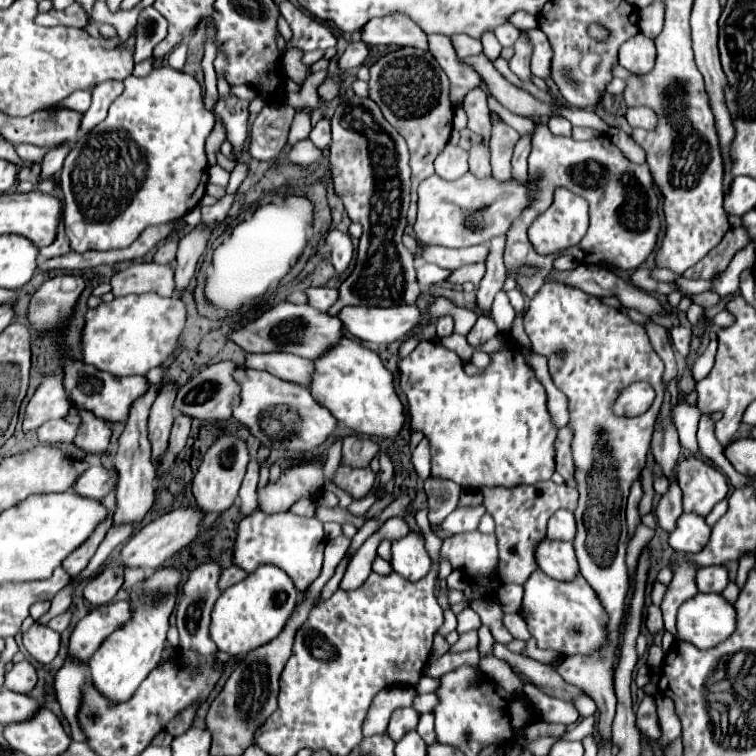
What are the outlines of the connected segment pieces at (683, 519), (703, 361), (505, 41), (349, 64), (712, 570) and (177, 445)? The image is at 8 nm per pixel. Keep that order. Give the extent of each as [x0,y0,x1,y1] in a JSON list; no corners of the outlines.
[[669,513,711,551],[691,339,717,381],[495,23,519,47],[339,41,369,71],[697,567,729,593],[169,415,191,455]]

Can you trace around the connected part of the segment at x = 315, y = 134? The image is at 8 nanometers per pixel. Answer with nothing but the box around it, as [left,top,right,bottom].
[309,119,331,149]

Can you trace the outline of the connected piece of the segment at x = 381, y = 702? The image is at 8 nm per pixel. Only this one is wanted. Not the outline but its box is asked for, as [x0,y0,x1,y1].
[363,685,415,737]

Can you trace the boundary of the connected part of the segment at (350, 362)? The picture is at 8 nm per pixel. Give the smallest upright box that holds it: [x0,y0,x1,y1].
[311,337,407,439]

